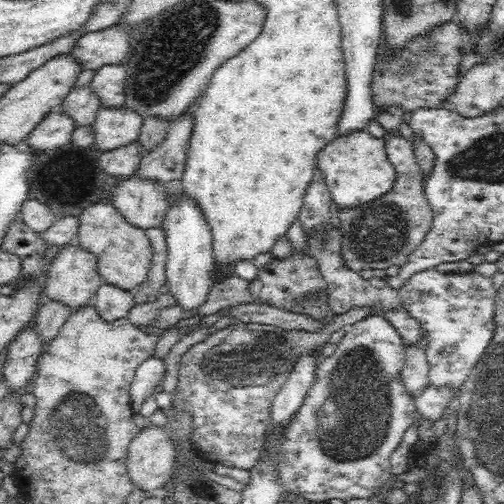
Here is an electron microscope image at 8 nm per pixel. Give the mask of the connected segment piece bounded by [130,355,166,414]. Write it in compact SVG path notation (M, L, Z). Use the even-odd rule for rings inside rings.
M154 355L146 358L136 370L130 389L132 410L138 414L144 400L159 390L160 382L166 372L164 360Z

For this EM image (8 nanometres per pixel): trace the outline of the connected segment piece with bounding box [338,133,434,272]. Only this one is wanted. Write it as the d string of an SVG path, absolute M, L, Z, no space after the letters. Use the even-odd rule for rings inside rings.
M392 133L385 141L387 158L396 170L394 184L384 196L354 208L340 208L341 253L353 271L402 266L429 234L434 221L424 194L424 175L413 154L412 139Z

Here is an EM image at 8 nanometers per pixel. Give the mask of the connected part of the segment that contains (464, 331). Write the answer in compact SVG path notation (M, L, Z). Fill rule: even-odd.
M430 268L412 274L398 291L401 307L422 325L428 339L429 384L447 386L457 396L494 336L497 290L492 279L473 269L457 273Z

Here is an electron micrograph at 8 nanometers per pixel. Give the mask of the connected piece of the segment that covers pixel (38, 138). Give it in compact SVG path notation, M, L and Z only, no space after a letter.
M53 111L32 130L24 144L38 153L65 146L71 142L70 137L75 128L75 121L68 114Z

